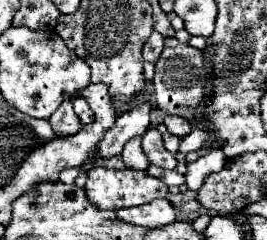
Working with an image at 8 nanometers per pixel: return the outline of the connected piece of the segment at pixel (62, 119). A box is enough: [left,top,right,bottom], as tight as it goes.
[49,100,83,136]

